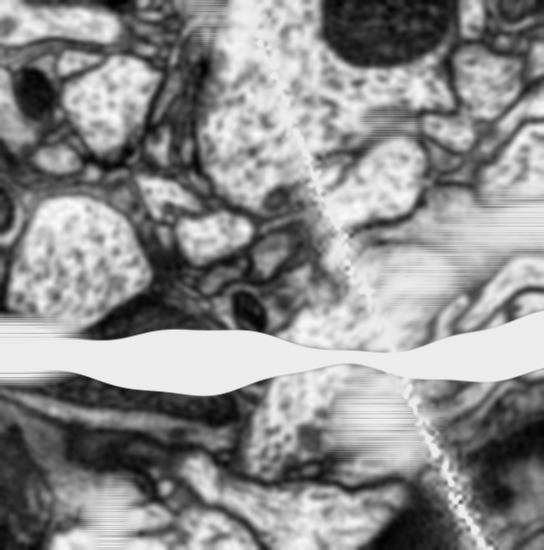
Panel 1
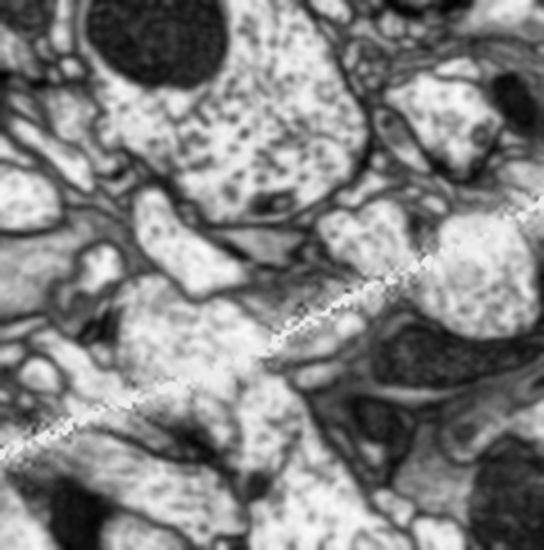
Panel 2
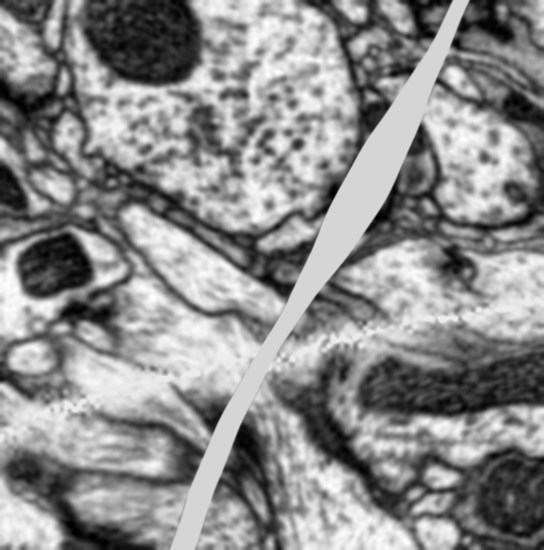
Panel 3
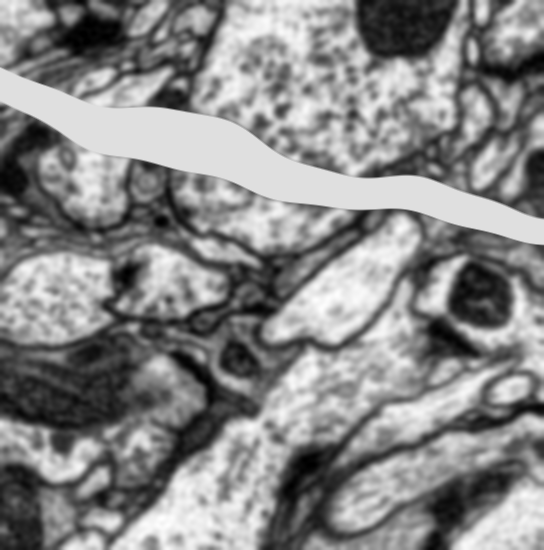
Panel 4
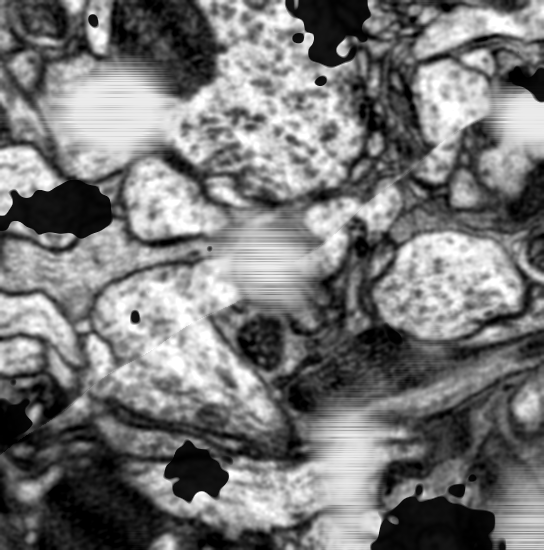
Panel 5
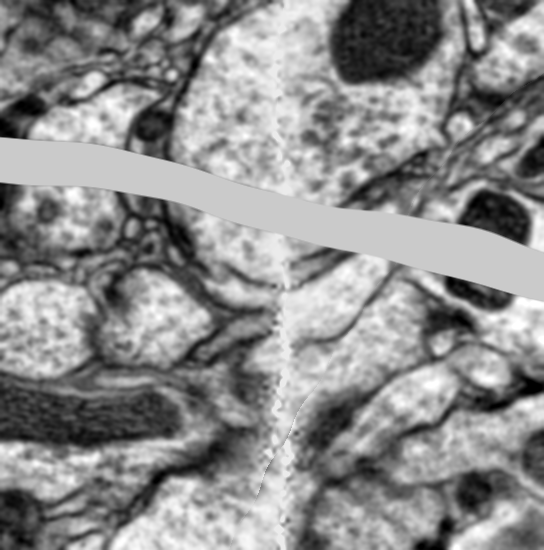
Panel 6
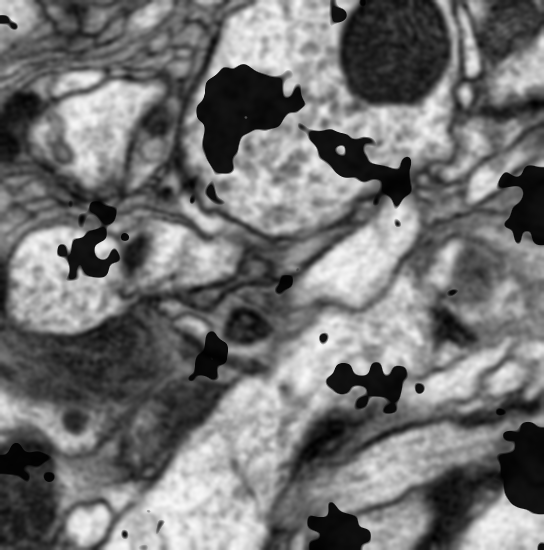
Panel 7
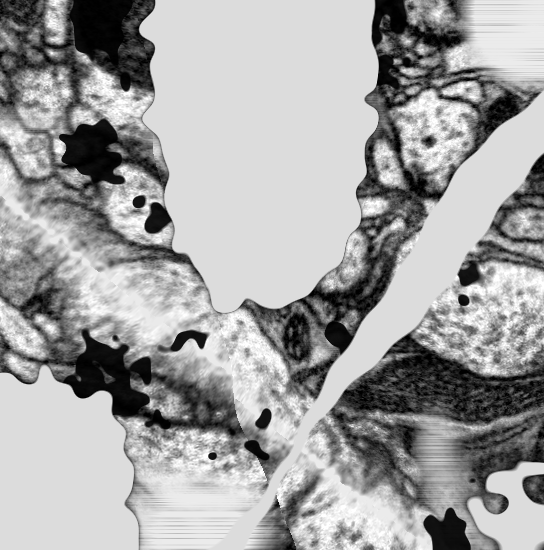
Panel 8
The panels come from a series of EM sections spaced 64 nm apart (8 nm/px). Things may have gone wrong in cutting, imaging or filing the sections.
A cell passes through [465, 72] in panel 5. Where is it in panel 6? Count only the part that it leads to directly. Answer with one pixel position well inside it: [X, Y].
[90, 135]

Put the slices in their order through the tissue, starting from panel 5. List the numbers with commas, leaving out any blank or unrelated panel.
5, 1, 8, 2, 7, 4, 3, 6

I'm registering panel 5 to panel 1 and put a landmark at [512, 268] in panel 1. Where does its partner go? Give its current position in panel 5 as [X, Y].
[50, 315]

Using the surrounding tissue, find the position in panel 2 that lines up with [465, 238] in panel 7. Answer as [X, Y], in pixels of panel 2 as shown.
[99, 236]

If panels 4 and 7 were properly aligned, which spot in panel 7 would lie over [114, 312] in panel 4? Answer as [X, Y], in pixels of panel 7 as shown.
[120, 296]

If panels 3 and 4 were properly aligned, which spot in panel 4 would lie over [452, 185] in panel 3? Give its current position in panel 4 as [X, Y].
[115, 193]

